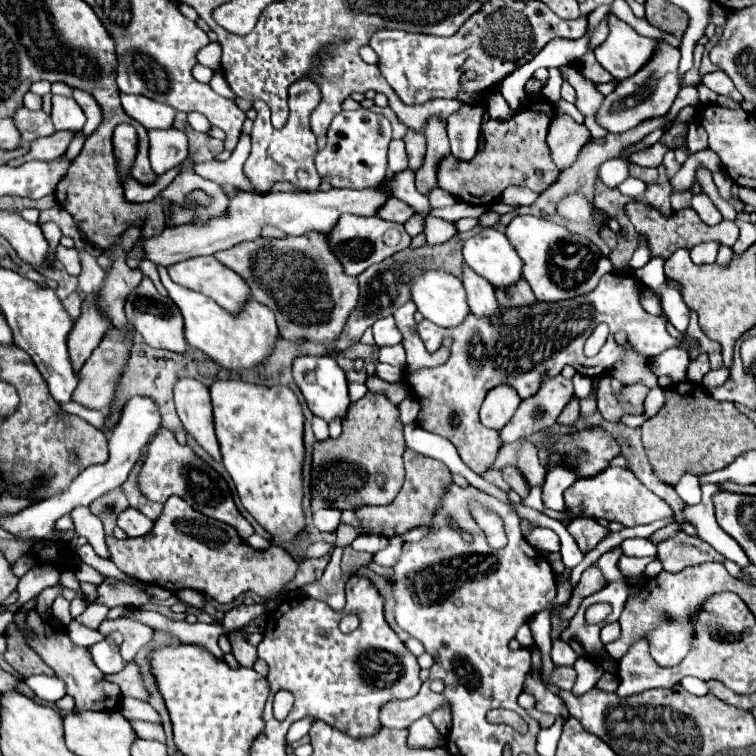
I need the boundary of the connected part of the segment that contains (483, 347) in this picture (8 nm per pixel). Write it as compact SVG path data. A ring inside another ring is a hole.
M609 272L605 274L597 288L585 296L563 300L563 302L537 302L525 308L503 308L503 314L485 320L473 314L457 328L441 328L429 320L423 320L417 330L425 346L439 346L443 338L451 338L451 358L439 368L407 370L405 384L411 394L419 400L421 412L417 424L427 432L445 436L451 440L461 456L461 460L475 472L485 474L499 448L503 446L501 434L497 430L485 428L479 420L479 408L487 392L499 384L511 384L515 390L529 390L533 396L539 388L541 376L557 376L565 364L571 364L583 376L601 376L613 370L613 366L625 358L625 346L617 344L615 332L623 330L629 336L629 348L645 358L655 358L667 348L685 348L687 352L697 348L697 340L691 336L673 338L667 332L667 316L661 310L659 316L645 312L641 306L641 282L631 274ZM599 322L611 326L609 338L595 358L583 354L583 344Z

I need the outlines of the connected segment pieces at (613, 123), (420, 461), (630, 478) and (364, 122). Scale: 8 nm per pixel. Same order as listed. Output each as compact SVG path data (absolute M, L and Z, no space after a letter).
M657 40L657 52L653 52L653 60L641 68L641 72L629 76L629 80L621 80L617 88L605 98L603 106L597 112L597 122L609 132L625 132L635 128L639 122L655 116L663 116L669 112L675 96L681 90L679 82L679 48L671 46L665 40Z
M405 450L405 484L397 498L385 506L361 506L355 510L361 526L377 536L401 536L411 528L431 524L433 512L437 512L437 504L441 504L441 496L445 496L445 484L451 484L449 468L433 458L425 458L415 454L413 450Z
M607 468L595 476L579 478L565 490L565 504L567 512L571 512L573 516L583 514L595 520L615 520L625 526L651 524L655 520L673 516L671 506L663 498L653 494L645 484L641 484L639 478L627 468Z
M367 108L353 112L339 112L329 130L327 146L317 152L315 166L323 180L333 188L371 188L385 180L387 174L387 148L391 142L391 124L385 116Z

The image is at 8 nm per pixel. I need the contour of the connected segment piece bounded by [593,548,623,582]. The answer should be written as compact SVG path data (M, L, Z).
M613 548L609 552L605 552L593 566L601 570L601 574L607 578L607 582L613 582L613 580L623 580L619 568L617 568L617 562L621 558L621 548Z

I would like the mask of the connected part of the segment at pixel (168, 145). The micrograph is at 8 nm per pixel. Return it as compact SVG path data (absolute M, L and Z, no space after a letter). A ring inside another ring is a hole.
M169 128L169 130L149 130L149 158L151 168L157 174L165 174L167 170L179 166L189 150L187 150L187 136L183 130Z

